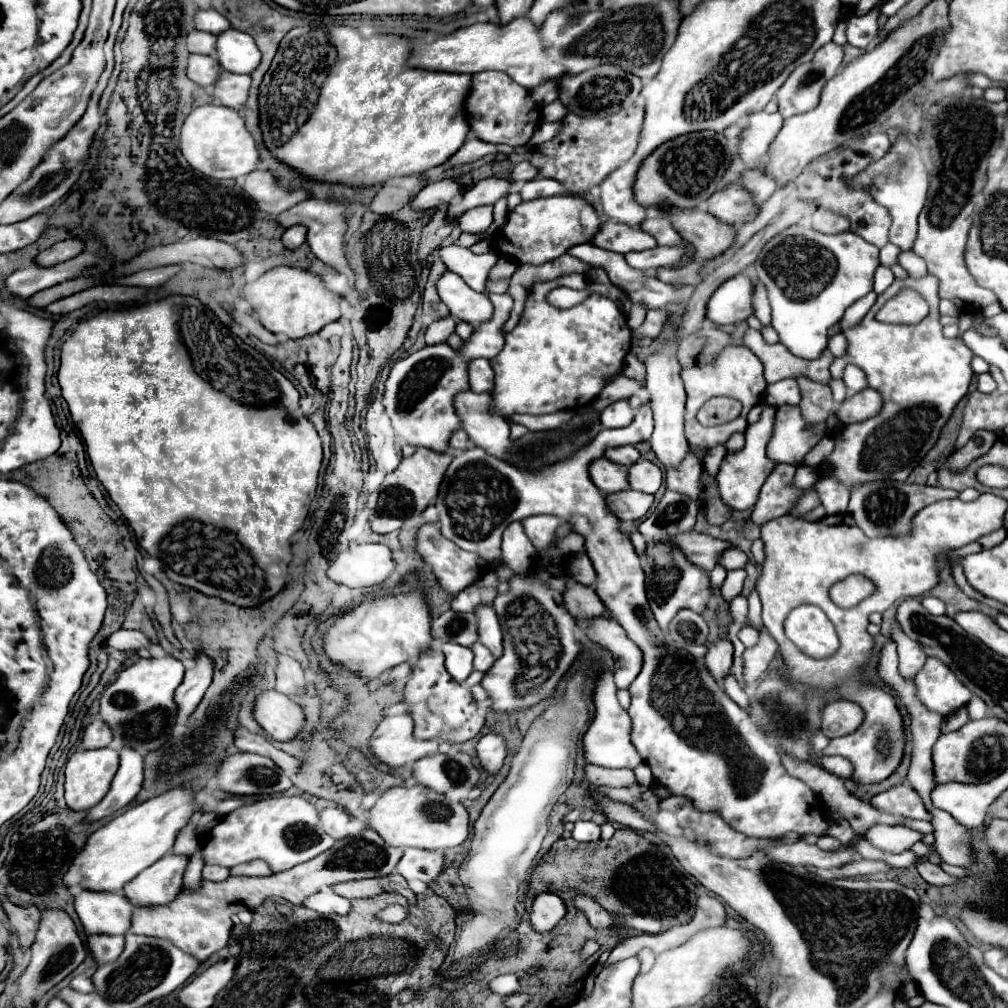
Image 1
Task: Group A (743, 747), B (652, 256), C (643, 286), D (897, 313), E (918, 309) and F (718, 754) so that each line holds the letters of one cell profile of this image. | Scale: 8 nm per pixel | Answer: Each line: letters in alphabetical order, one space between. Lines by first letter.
A F
B
C
D E

